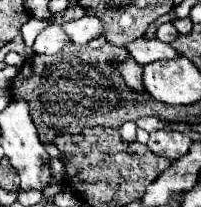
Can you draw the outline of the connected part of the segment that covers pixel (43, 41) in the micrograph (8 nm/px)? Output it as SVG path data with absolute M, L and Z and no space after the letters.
M50 23L34 41L34 53L42 55L56 55L68 43L68 35L62 31L62 25Z

